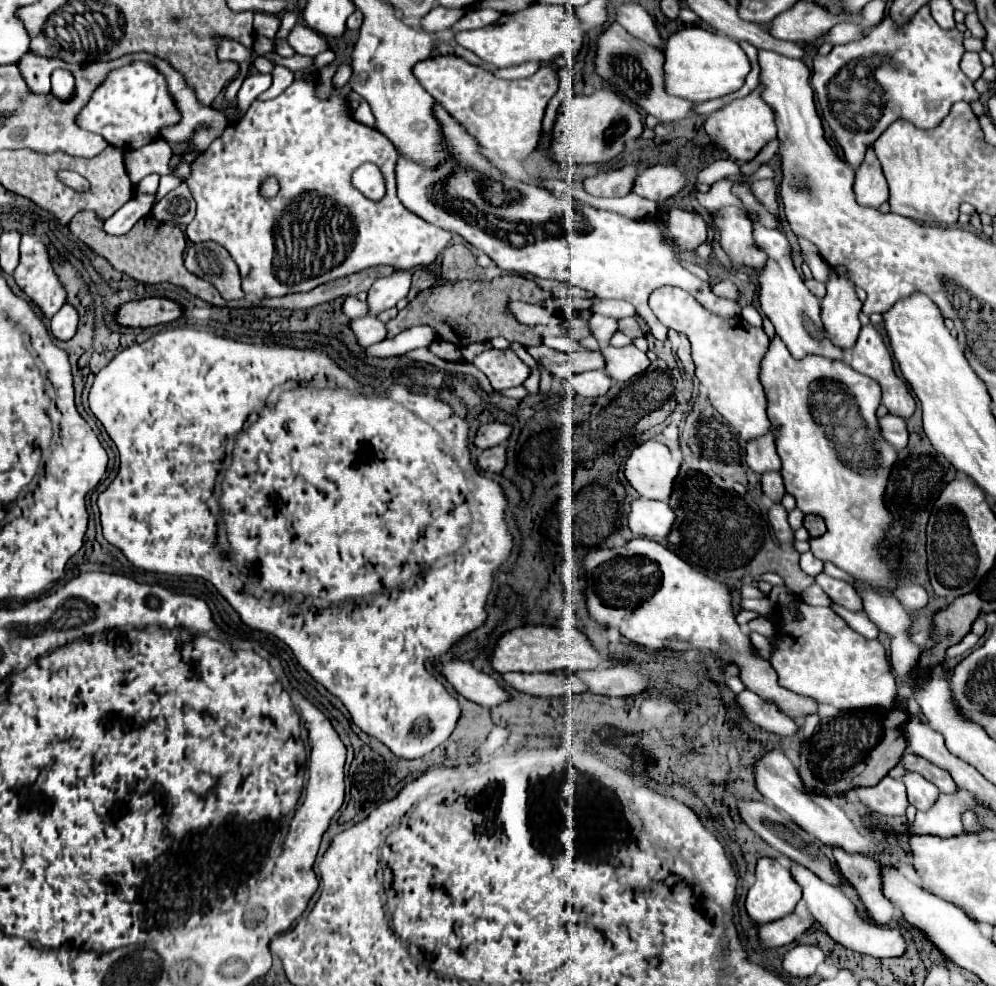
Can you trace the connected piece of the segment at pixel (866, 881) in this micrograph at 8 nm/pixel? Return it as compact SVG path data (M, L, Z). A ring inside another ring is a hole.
M833 848L833 856L843 878L859 892L867 912L871 912L871 918L879 920L879 924L893 922L893 918L897 916L897 908L883 896L879 860L865 854L847 854L843 848Z

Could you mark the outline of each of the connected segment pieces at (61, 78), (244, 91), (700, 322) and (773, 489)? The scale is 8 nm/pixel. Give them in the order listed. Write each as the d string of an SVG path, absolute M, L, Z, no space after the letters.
M55 70L51 74L51 92L55 96L59 96L61 100L71 100L73 98L73 90L75 90L75 84L73 84L71 72Z
M253 74L253 76L247 76L239 94L237 94L237 110L241 114L241 110L247 110L251 106L251 102L261 94L265 92L267 88L271 86L271 74Z
M675 286L657 288L651 294L649 304L667 328L679 330L689 338L695 376L703 386L707 386L711 404L717 412L741 434L743 440L765 436L771 424L767 424L767 400L759 380L761 360L769 346L763 328L753 328L741 318L719 320L719 316L711 316L711 312L693 300L693 296L687 296L687 292Z
M767 472L767 474L763 474L761 476L761 488L763 488L763 494L771 502L775 502L775 504L779 504L781 498L783 498L783 494L785 494L783 478L781 478L779 472Z

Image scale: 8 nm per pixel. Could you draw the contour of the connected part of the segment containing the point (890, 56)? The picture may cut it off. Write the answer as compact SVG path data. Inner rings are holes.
M927 4L899 28L885 16L865 40L835 46L827 56L813 56L811 86L817 92L823 116L837 144L853 168L863 162L867 148L895 120L903 118L921 130L931 130L941 124L955 102L971 104L979 100L973 82L959 68L961 56L965 54L963 32L957 28L943 30L933 20ZM831 108L839 110L833 112Z

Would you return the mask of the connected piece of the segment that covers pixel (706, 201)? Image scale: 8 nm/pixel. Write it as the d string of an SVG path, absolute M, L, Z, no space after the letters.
M719 180L706 193L696 193L697 202L705 210L721 210L725 206L739 206L739 200L731 196L731 180Z

